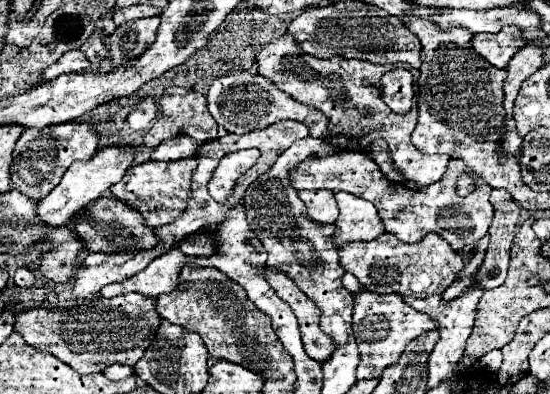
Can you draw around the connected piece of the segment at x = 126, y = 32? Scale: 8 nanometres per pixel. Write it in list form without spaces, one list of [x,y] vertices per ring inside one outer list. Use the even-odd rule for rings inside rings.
[[[158,16],[120,24],[110,36],[112,66],[120,66],[122,62],[128,62],[130,58],[142,54],[142,50],[146,50],[154,42],[158,26],[160,26]]]

